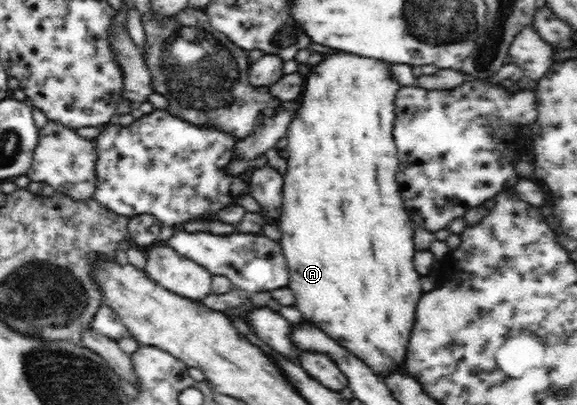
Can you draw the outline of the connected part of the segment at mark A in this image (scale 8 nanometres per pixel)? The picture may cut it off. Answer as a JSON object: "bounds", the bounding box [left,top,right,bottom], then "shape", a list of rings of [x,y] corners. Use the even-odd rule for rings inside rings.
{"bounds":[278,49,423,380],"shape":[[[336,49],[334,53],[326,53],[320,65],[312,67],[308,81],[304,85],[304,97],[300,99],[300,107],[294,113],[294,119],[292,119],[292,123],[288,124],[285,132],[285,137],[288,139],[286,147],[288,157],[285,174],[283,175],[283,201],[281,202],[281,213],[278,219],[280,228],[282,228],[282,237],[278,242],[288,264],[290,274],[288,288],[293,292],[294,299],[296,299],[294,305],[306,315],[304,317],[306,321],[312,321],[320,331],[326,331],[328,337],[332,337],[340,345],[348,347],[348,351],[358,355],[364,363],[370,365],[372,372],[378,374],[381,380],[383,380],[383,372],[392,370],[397,362],[399,365],[405,363],[409,333],[412,331],[415,321],[417,301],[423,294],[420,286],[421,275],[414,271],[414,261],[412,261],[412,255],[416,253],[414,241],[412,241],[414,227],[412,227],[410,216],[406,213],[407,209],[404,207],[403,197],[399,194],[399,156],[393,136],[396,117],[395,99],[399,89],[400,85],[394,79],[388,61],[360,57],[360,55],[352,55],[352,53]]]}

